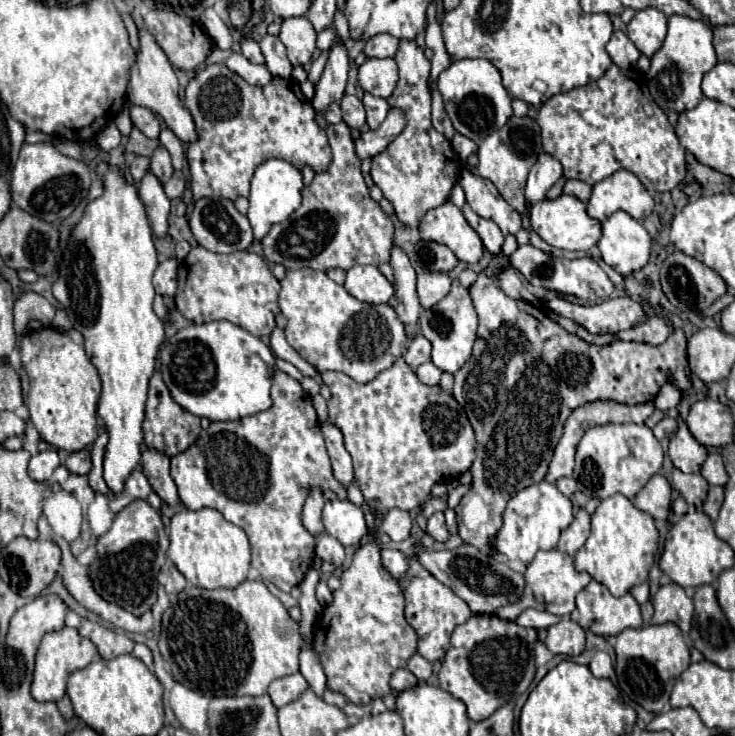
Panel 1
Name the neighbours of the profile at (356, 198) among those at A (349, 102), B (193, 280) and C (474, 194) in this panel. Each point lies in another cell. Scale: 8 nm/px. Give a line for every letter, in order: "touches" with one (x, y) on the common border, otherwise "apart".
A: touches (347, 125)
B: touches (266, 260)
C: apart

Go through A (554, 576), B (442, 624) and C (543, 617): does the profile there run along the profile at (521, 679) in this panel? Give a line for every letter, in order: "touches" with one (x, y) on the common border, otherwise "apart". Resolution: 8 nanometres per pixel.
A: touches (503, 618)
B: touches (451, 635)
C: touches (524, 628)

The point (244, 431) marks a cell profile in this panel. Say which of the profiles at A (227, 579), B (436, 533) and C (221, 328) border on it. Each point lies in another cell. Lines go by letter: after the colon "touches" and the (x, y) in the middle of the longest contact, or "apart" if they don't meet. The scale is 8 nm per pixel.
A: touches (229, 522)
B: apart
C: touches (256, 412)

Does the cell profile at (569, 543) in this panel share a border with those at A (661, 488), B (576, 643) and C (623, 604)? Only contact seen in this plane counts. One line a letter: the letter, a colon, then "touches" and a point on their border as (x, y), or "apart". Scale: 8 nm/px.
A: apart
B: apart
C: apart

